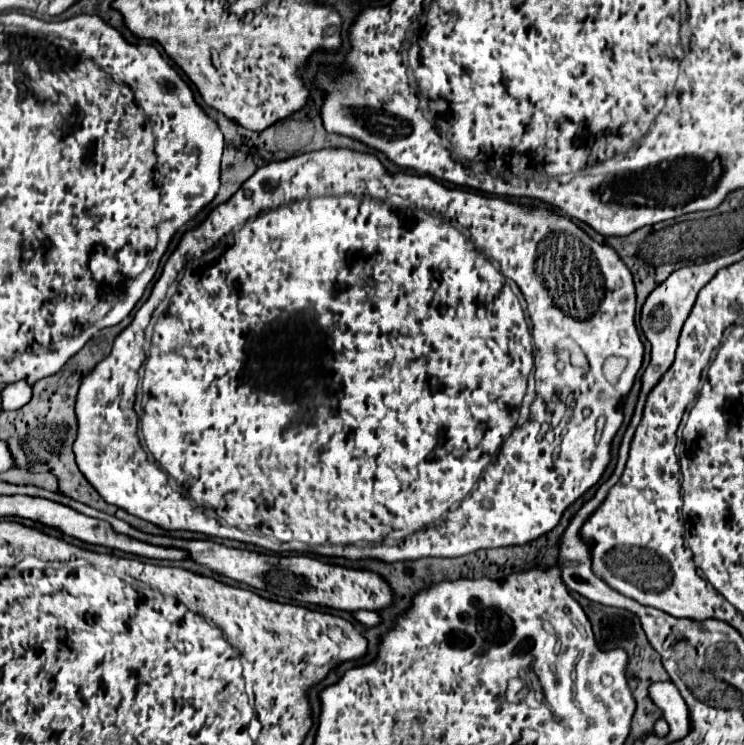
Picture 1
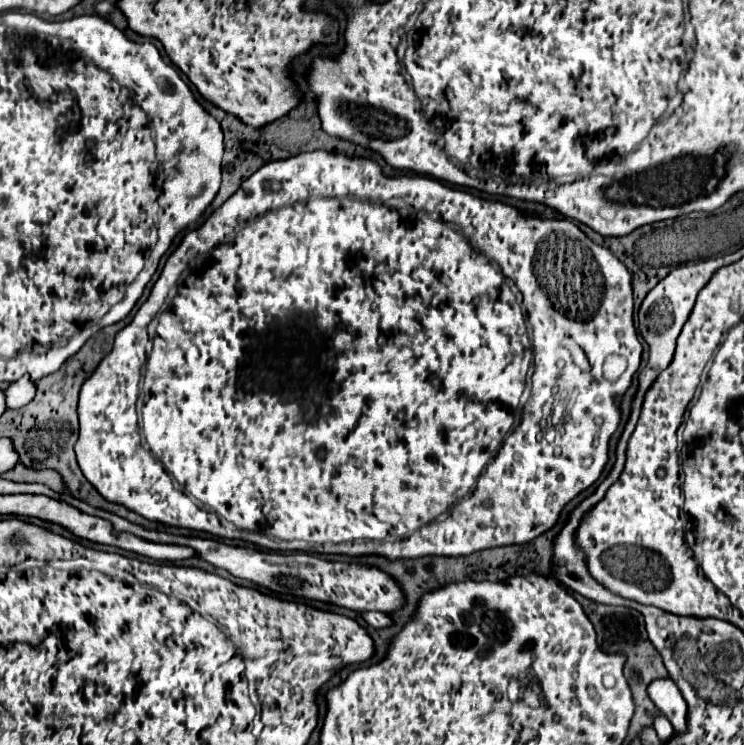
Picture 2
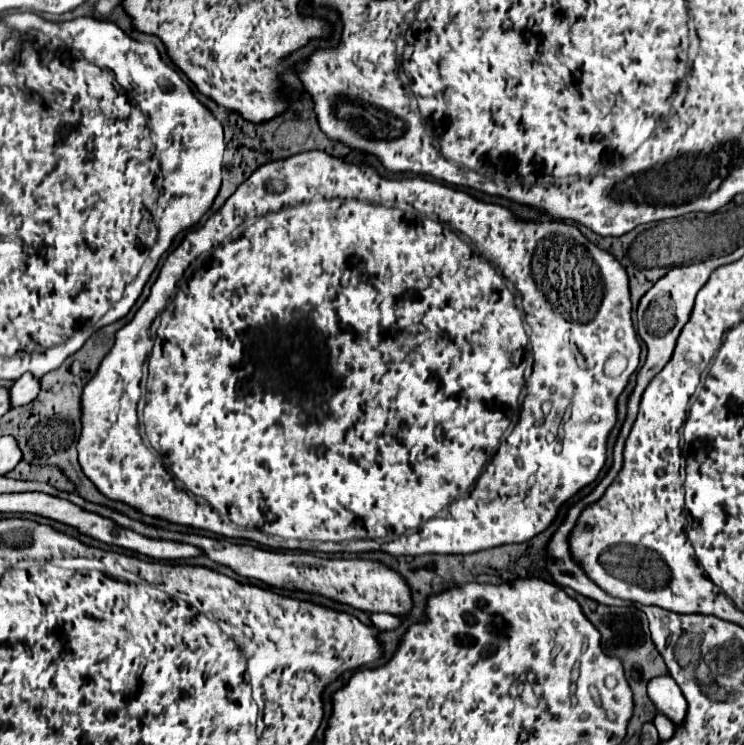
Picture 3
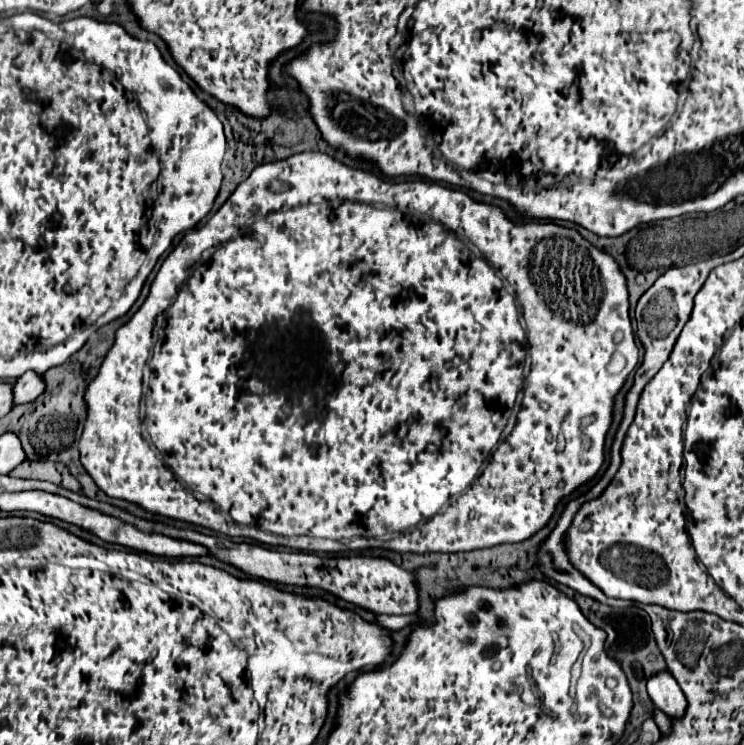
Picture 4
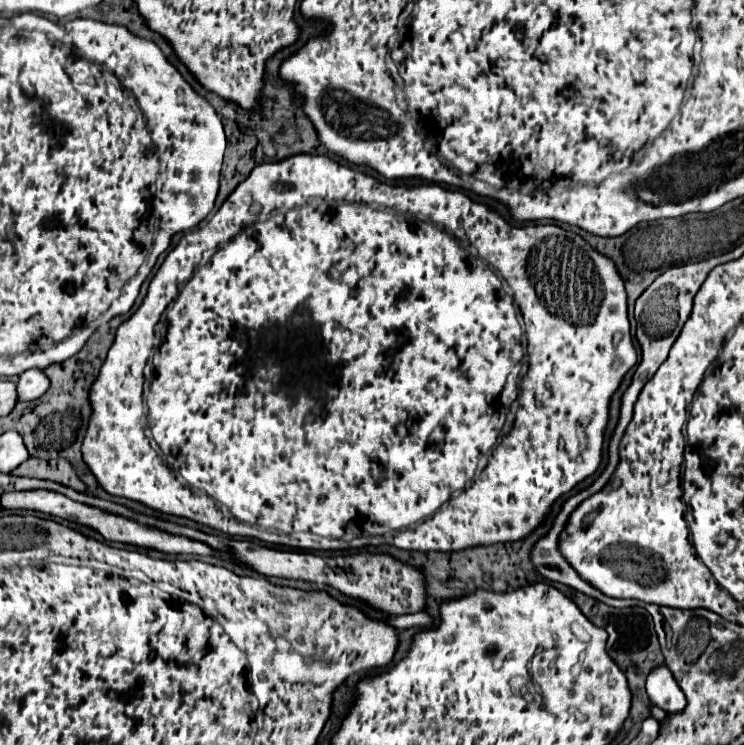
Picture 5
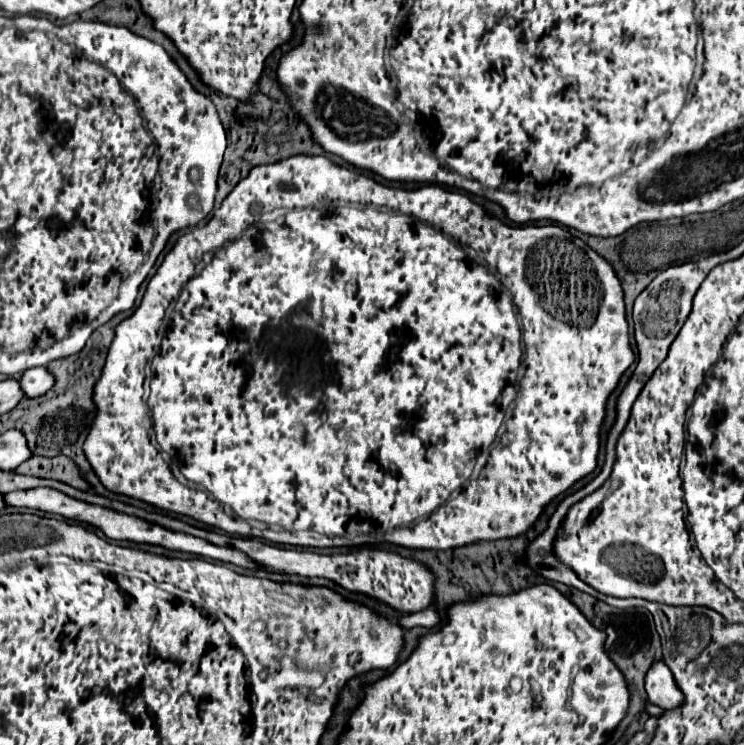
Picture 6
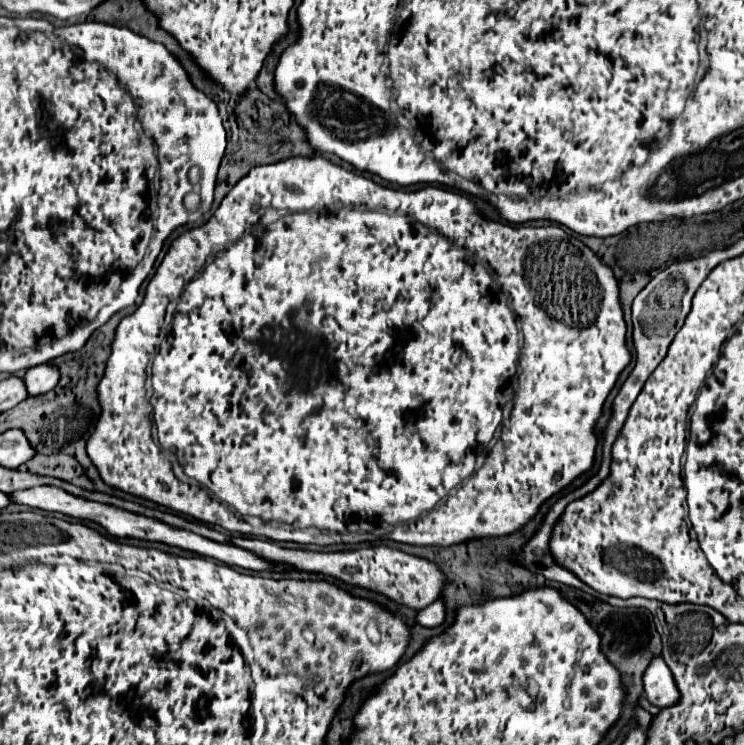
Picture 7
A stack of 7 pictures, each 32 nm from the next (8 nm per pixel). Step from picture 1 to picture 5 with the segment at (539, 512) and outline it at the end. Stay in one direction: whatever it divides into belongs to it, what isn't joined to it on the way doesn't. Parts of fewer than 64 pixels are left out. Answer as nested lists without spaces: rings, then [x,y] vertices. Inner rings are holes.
[[[300,154],[300,156],[292,156],[292,158],[288,158],[288,160],[280,160],[280,162],[270,162],[270,164],[260,164],[260,166],[256,166],[256,168],[254,168],[254,170],[252,170],[252,172],[250,172],[250,176],[248,176],[248,178],[246,178],[246,180],[244,180],[244,182],[240,182],[240,184],[238,184],[238,186],[236,186],[236,190],[234,190],[234,192],[232,192],[232,194],[230,194],[230,196],[228,196],[228,198],[226,198],[226,202],[224,202],[224,204],[222,204],[222,208],[220,208],[220,210],[218,210],[218,212],[216,212],[216,214],[214,214],[214,216],[212,216],[212,218],[210,218],[210,222],[208,222],[208,224],[204,224],[204,226],[200,226],[200,228],[194,228],[194,230],[190,230],[190,232],[186,232],[186,234],[184,234],[184,236],[182,236],[182,238],[180,238],[180,242],[178,242],[178,244],[176,244],[176,248],[174,248],[174,250],[172,250],[172,252],[170,252],[170,254],[168,254],[168,256],[166,256],[166,260],[164,260],[164,262],[162,262],[162,266],[160,266],[160,270],[158,270],[158,272],[156,272],[156,276],[154,276],[154,278],[152,278],[152,282],[150,282],[150,288],[148,288],[148,294],[146,294],[146,298],[144,298],[144,302],[142,302],[142,306],[140,306],[140,308],[138,308],[138,310],[136,310],[136,312],[134,312],[134,314],[132,314],[132,316],[130,316],[130,318],[128,318],[128,320],[126,320],[126,322],[122,322],[122,324],[120,324],[120,326],[118,326],[118,330],[116,330],[116,340],[114,340],[114,344],[112,344],[112,348],[110,348],[110,350],[108,350],[108,356],[106,356],[106,360],[104,360],[104,364],[102,364],[102,368],[100,368],[100,374],[98,374],[98,378],[96,378],[96,380],[94,380],[94,382],[92,382],[92,386],[90,386],[90,392],[88,392],[88,400],[90,400],[90,406],[92,406],[92,414],[90,414],[90,420],[88,420],[88,428],[86,428],[86,434],[84,434],[84,440],[82,440],[82,460],[84,460],[84,464],[86,464],[86,466],[88,466],[88,470],[90,470],[90,472],[92,472],[92,474],[94,474],[94,478],[96,478],[96,482],[98,482],[98,484],[100,484],[100,486],[102,486],[102,488],[104,488],[104,490],[106,490],[106,492],[108,492],[108,494],[112,494],[112,496],[120,496],[120,498],[128,498],[128,500],[136,500],[136,502],[140,502],[140,504],[144,504],[144,506],[148,506],[148,508],[150,508],[150,510],[156,510],[156,512],[162,512],[162,514],[170,514],[170,516],[178,516],[178,518],[188,518],[188,520],[194,520],[194,522],[198,522],[198,524],[202,524],[202,526],[208,526],[208,528],[214,528],[214,530],[220,530],[220,532],[224,532],[224,534],[230,534],[230,536],[242,536],[242,538],[249,538],[249,539],[251,539],[251,538],[252,538],[252,539],[256,539],[256,540],[258,540],[258,541],[260,541],[260,542],[264,542],[264,543],[266,543],[266,544],[270,544],[270,545],[273,545],[273,546],[284,546],[284,547],[288,547],[288,546],[290,546],[290,548],[302,548],[302,550],[346,550],[346,548],[364,548],[364,546],[394,546],[394,548],[400,548],[400,550],[416,550],[416,552],[432,552],[432,550],[434,550],[434,552],[458,552],[458,550],[466,550],[466,548],[474,548],[474,546],[490,546],[490,544],[498,544],[498,542],[518,542],[518,540],[524,540],[524,538],[526,538],[526,536],[528,536],[528,534],[530,534],[530,532],[534,532],[534,530],[536,530],[536,528],[538,528],[538,526],[540,526],[540,524],[542,524],[542,522],[544,522],[544,520],[546,520],[546,516],[548,516],[548,514],[550,514],[550,510],[552,510],[552,504],[554,504],[554,502],[556,502],[556,500],[558,500],[558,498],[560,498],[560,496],[562,496],[562,494],[566,494],[566,492],[570,492],[570,490],[572,490],[572,488],[574,488],[574,486],[576,486],[576,484],[580,484],[580,482],[582,482],[582,480],[586,480],[586,478],[588,478],[588,476],[590,476],[590,474],[594,474],[594,472],[596,472],[596,470],[598,470],[598,466],[600,466],[600,462],[602,462],[602,444],[604,444],[604,432],[606,432],[606,426],[608,426],[608,418],[610,418],[610,408],[608,408],[608,406],[610,406],[610,398],[612,398],[612,394],[614,394],[614,392],[616,392],[616,390],[618,390],[618,386],[620,386],[620,382],[622,382],[622,378],[624,378],[624,376],[626,376],[626,374],[628,374],[628,370],[630,370],[630,368],[632,368],[632,366],[634,366],[634,364],[636,364],[636,360],[638,360],[638,352],[636,352],[636,348],[634,348],[634,342],[632,342],[632,334],[630,334],[630,322],[628,322],[628,302],[626,302],[626,288],[624,288],[624,280],[622,280],[622,276],[620,276],[620,274],[618,274],[618,270],[616,270],[616,264],[614,264],[614,262],[612,262],[612,260],[610,260],[610,258],[608,258],[608,256],[604,256],[604,254],[600,254],[600,252],[598,252],[598,250],[594,250],[594,248],[592,248],[592,246],[590,246],[590,244],[588,244],[588,242],[586,242],[586,240],[584,240],[584,238],[582,238],[582,236],[578,236],[578,234],[576,234],[576,232],[570,232],[570,230],[564,230],[564,228],[560,228],[560,226],[556,226],[556,224],[524,224],[524,226],[512,226],[512,224],[510,224],[510,222],[506,222],[506,220],[504,220],[504,218],[502,218],[502,216],[500,216],[500,214],[498,214],[498,212],[496,212],[496,210],[492,210],[492,208],[488,208],[488,206],[484,206],[484,204],[478,204],[478,202],[474,202],[474,200],[470,200],[470,198],[468,198],[468,196],[466,196],[466,194],[464,194],[464,192],[458,192],[458,190],[446,190],[446,188],[442,188],[442,186],[438,186],[438,184],[414,184],[414,186],[408,186],[408,184],[400,184],[400,186],[392,186],[392,184],[384,184],[384,182],[378,182],[378,180],[376,180],[376,178],[372,178],[372,176],[368,176],[368,174],[362,174],[362,172],[360,172],[360,170],[350,170],[350,168],[346,168],[346,166],[340,166],[340,164],[336,164],[336,162],[334,162],[334,160],[330,160],[330,158],[328,158],[328,156],[324,156],[324,154]],[[284,210],[286,210],[286,212],[284,212]],[[206,250],[216,250],[216,252],[214,252],[214,256],[212,256],[212,258],[210,258],[210,262],[208,262],[208,264],[204,264],[204,266],[202,266],[202,264],[200,264],[200,262],[202,262],[202,254],[204,254],[204,252],[206,252]],[[560,270],[562,270],[562,278],[560,278]],[[500,278],[504,278],[504,280],[506,280],[506,282],[508,282],[508,286],[510,286],[510,288],[512,288],[512,292],[514,292],[514,298],[512,298],[512,296],[510,296],[510,294],[506,294],[506,292],[504,292],[504,290],[502,290],[502,280],[500,280]],[[536,282],[538,282],[538,286],[536,286]],[[536,292],[538,292],[538,300],[536,300]],[[176,296],[178,296],[178,298],[176,298]],[[174,298],[176,298],[176,300],[174,300]],[[172,300],[174,300],[174,304],[172,304],[172,306],[170,306],[170,310],[168,310],[168,312],[166,312],[166,318],[168,318],[168,330],[166,330],[166,334],[164,334],[164,336],[162,336],[162,340],[159,340],[159,339],[158,339],[158,338],[157,338],[157,337],[156,337],[156,336],[154,336],[154,328],[156,328],[156,320],[160,320],[160,316],[162,316],[162,314],[164,314],[164,310],[166,310],[166,306],[168,306],[168,304],[170,304],[170,302],[172,302]],[[514,300],[516,300],[516,302],[518,302],[518,306],[520,306],[520,312],[522,312],[522,316],[523,316],[523,321],[524,321],[524,328],[525,328],[525,331],[526,331],[526,340],[527,340],[527,357],[528,357],[528,358],[527,358],[527,357],[526,357],[526,358],[525,358],[525,359],[524,359],[524,361],[523,361],[523,364],[522,364],[522,358],[524,358],[524,356],[522,356],[522,354],[524,354],[524,352],[522,352],[522,338],[523,338],[523,330],[522,330],[522,328],[521,328],[521,326],[520,326],[520,322],[518,322],[518,316],[517,316],[517,308],[516,308],[516,306],[514,306]],[[578,320],[580,320],[580,322],[578,322]],[[314,346],[316,346],[316,348],[314,348]],[[320,346],[324,346],[324,350],[318,350],[318,348],[320,348]],[[157,348],[158,348],[158,350],[156,350],[156,349],[157,349]],[[290,348],[292,348],[292,350],[290,350]],[[155,351],[156,351],[156,354],[154,354],[154,352],[155,352]],[[153,354],[154,354],[154,358],[152,358],[152,382],[150,382],[150,394],[148,394],[148,398],[146,398],[146,406],[148,406],[148,409],[147,409],[147,408],[144,408],[144,400],[143,400],[143,397],[142,397],[142,396],[143,396],[143,384],[144,384],[144,381],[145,381],[145,379],[144,379],[144,374],[143,374],[143,370],[144,370],[144,368],[145,368],[145,366],[146,366],[146,364],[147,364],[147,363],[148,363],[148,360],[149,360],[149,359],[150,359],[150,356],[153,356]],[[616,356],[620,356],[620,358],[622,358],[622,360],[624,360],[624,364],[622,364],[622,368],[620,368],[620,370],[612,370],[612,362],[614,362],[614,358],[616,358]],[[528,359],[529,359],[529,361],[528,361]],[[528,368],[529,368],[529,370],[528,370]],[[520,370],[521,370],[521,377],[523,377],[523,376],[524,376],[524,375],[525,375],[525,374],[526,374],[526,373],[527,373],[527,371],[528,371],[528,374],[526,374],[526,376],[524,376],[524,378],[522,378],[522,396],[520,396],[520,408],[518,408],[518,406],[519,406],[519,404],[518,404],[518,401],[517,401],[517,400],[516,400],[516,396],[518,396],[518,384],[520,384]],[[514,400],[516,400],[516,401],[515,401],[515,402],[514,402]],[[512,402],[514,402],[514,403],[513,403],[513,404],[512,404]],[[510,406],[511,406],[511,407],[510,407]],[[508,408],[509,408],[509,413],[508,413],[508,414],[507,414],[507,418],[506,418],[506,412],[508,412]],[[514,408],[518,408],[518,412],[516,412],[516,422],[514,422],[514,426],[512,426],[512,430],[510,430],[510,432],[509,432],[509,431],[502,431],[502,432],[503,432],[503,433],[508,433],[508,434],[506,434],[506,436],[504,436],[504,438],[502,438],[502,440],[504,440],[504,442],[500,442],[500,444],[498,444],[498,446],[496,446],[496,448],[494,448],[494,452],[492,452],[492,456],[490,456],[490,458],[488,458],[488,464],[486,464],[486,468],[484,468],[484,470],[482,470],[482,474],[480,474],[480,476],[478,476],[478,478],[476,478],[476,480],[474,480],[474,474],[476,474],[476,468],[478,468],[478,462],[480,462],[480,456],[482,456],[482,454],[484,454],[484,452],[488,452],[488,450],[490,450],[490,448],[492,448],[492,446],[494,446],[494,444],[496,444],[496,438],[498,438],[498,436],[499,436],[499,433],[500,433],[500,431],[501,431],[501,429],[502,429],[502,427],[503,427],[503,425],[504,425],[504,423],[505,423],[505,421],[506,421],[506,419],[507,419],[507,422],[508,422],[508,423],[512,423],[512,421],[513,421],[513,420],[514,420],[514,418],[515,418],[515,411],[514,411]],[[152,440],[154,440],[154,442],[155,442],[155,444],[156,444],[156,445],[154,445],[154,443],[153,443],[153,442],[152,442]],[[216,440],[218,440],[218,442],[220,442],[220,448],[216,448],[216,450],[214,450],[214,444],[216,444]],[[443,448],[448,448],[448,452],[446,452],[446,449],[444,449],[444,452],[443,452]],[[168,464],[170,464],[170,466],[174,466],[174,470],[176,470],[176,472],[178,472],[178,474],[180,474],[180,476],[182,476],[182,478],[186,478],[186,482],[188,482],[188,484],[190,484],[190,486],[182,486],[182,484],[180,484],[180,482],[178,482],[178,480],[176,480],[176,476],[174,476],[174,474],[172,474],[172,470],[170,470],[170,466],[168,466]],[[528,478],[530,478],[530,480],[528,480]]]

